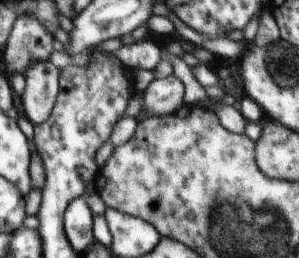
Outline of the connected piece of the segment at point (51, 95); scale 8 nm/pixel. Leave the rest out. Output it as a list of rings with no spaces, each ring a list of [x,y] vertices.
[[[50,61],[35,62],[24,75],[26,87],[21,97],[24,115],[34,126],[43,124],[60,92],[60,69]]]

